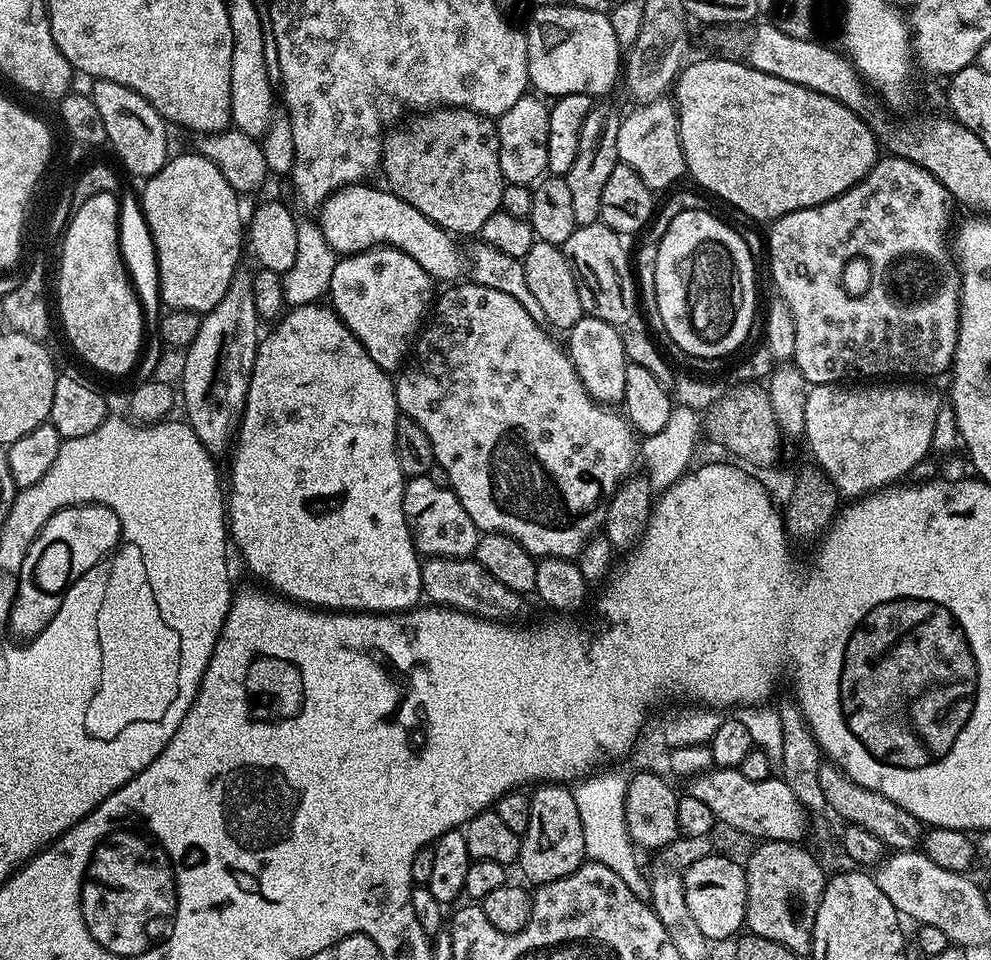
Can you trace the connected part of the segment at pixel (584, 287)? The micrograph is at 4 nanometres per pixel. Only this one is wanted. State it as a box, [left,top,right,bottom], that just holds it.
[563,224,638,326]

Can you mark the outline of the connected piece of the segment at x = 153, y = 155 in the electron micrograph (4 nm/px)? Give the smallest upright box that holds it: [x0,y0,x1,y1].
[90,80,170,178]

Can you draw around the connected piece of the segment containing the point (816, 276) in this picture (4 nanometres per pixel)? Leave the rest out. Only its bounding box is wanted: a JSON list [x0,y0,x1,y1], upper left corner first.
[768,154,960,385]

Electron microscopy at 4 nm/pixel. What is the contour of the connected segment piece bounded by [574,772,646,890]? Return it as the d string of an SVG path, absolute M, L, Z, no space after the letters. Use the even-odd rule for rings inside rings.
M599 772L585 777L574 790L578 805L579 818L582 821L583 846L588 860L610 866L616 874L631 888L641 889L646 882L636 858L637 851L629 838L625 824L625 794L628 780L618 772ZM642 885L642 886L641 886Z

